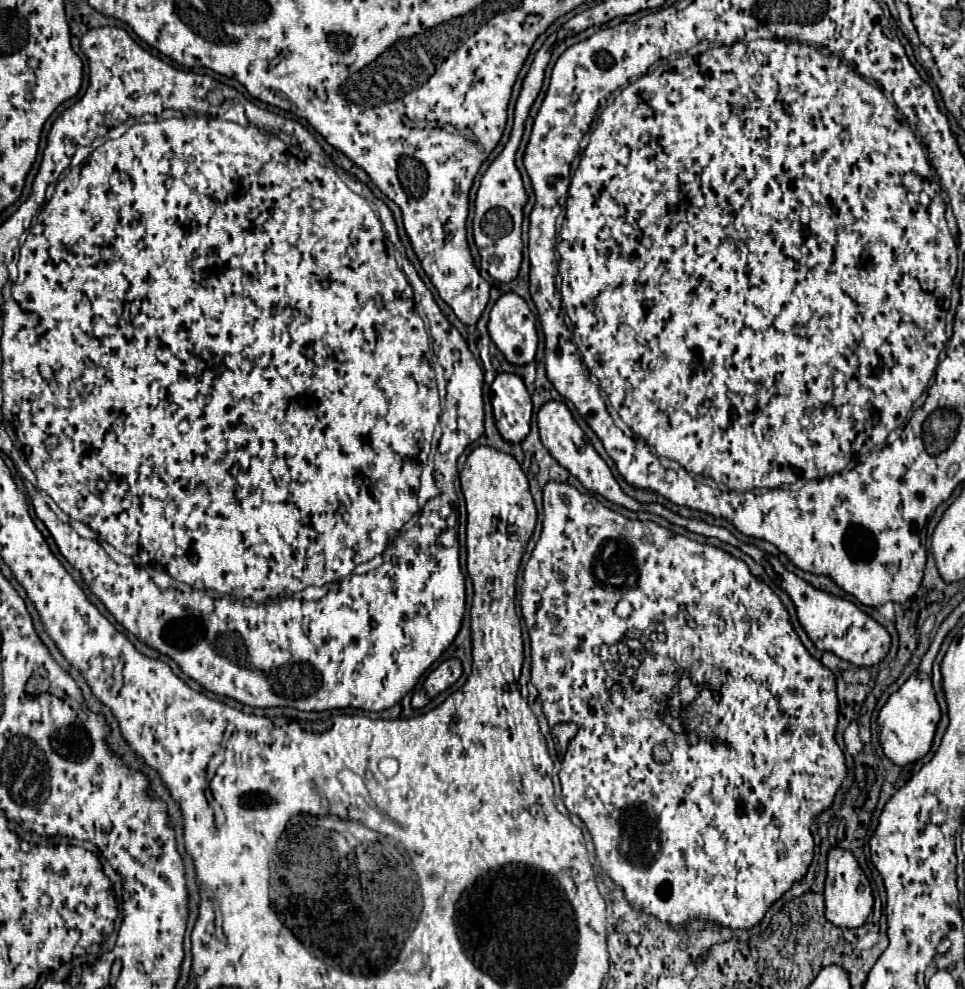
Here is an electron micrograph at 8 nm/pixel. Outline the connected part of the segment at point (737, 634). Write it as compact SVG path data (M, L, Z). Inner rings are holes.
M549 481L549 483L547 483L547 485L545 485L545 487L543 487L543 531L541 531L541 537L539 537L539 541L537 541L537 547L535 547L535 549L533 549L533 553L531 553L531 559L529 559L529 561L527 561L527 565L525 565L525 575L523 575L523 577L525 577L525 581L523 581L523 587L521 587L521 589L523 589L523 591L521 591L521 611L523 611L523 617L525 617L525 625L527 625L527 631L529 631L529 639L531 639L531 683L533 683L533 685L535 685L535 689L537 689L537 691L539 691L539 697L541 697L541 701L543 701L543 713L545 713L545 717L547 717L547 723L549 723L549 727L553 727L553 725L557 725L557 723L575 723L575 725L577 725L577 727L579 727L579 733L577 733L577 735L575 735L575 739L571 739L571 741L569 741L569 747L567 747L567 751L565 751L565 755L563 755L563 759L561 759L561 771L559 771L559 779L561 779L561 787L563 787L563 803L565 803L565 805L567 805L567 811L569 811L569 813L575 813L575 815L579 815L579 817L581 817L581 821L585 821L585 825L587 825L587 829L589 829L589 833L591 833L591 837L593 837L593 845L595 845L595 853L597 853L597 857L599 857L599 863L601 863L601 867L603 867L603 871L605 871L605 873L607 873L607 875L609 875L609 877L611 877L611 879L613 879L613 883L615 883L615 885L619 885L619 887L621 887L621 889L623 889L623 893L625 893L625 897L627 897L627 901L629 901L629 903L631 903L631 907L633 907L633 909L639 909L639 911L643 911L643 913L647 913L647 915L653 915L653 917L657 917L657 919L659 919L659 921L661 921L661 923L667 923L667 925L669 925L669 927L671 927L671 929L683 929L683 927L685 927L685 925L687 925L687 923L689 923L689 921L691 921L691 919L703 919L703 921L709 921L709 923L717 923L717 925L721 925L721 927L731 927L731 929L749 929L749 927L753 927L753 925L757 925L757 923L759 923L759 921L761 921L761 919L763 919L763 915L765 915L765 913L767 913L767 909L769 909L769 907L771 907L771 905L773 905L773 903L775 903L775 901L777 901L777 899L779 899L779 897L781 897L781 895L783 895L783 893L785 893L785 891L789 891L789 889L791 889L791 887L793 887L793 883L797 883L797 881L801 881L801 879L803 879L803 877L805 877L805 873L807 873L807 869L809 869L809 865L811 865L811 859L813 859L813 849L815 849L815 843L813 843L813 835L811 835L811 823L813 823L813 819L815 819L815 817L817 817L817 815L819 815L819 813L821 813L821 811L825 811L825 809L829 809L829 807L831 807L831 805L833 805L833 799L835 799L835 793L837 793L837 791L839 791L839 787L841 787L841 783L843 783L843 781L845 781L845 777L847 777L847 765L845 765L845 755L843 755L843 751L841 751L841 747L839 747L839 745L837 745L837 741L835 741L835 729L837 729L837 717L839 717L839 699L837 699L837 691L835 691L835 687L837 687L837 685L835 685L835 675L833 675L833 673L831 673L831 671L829 671L829 669L827 669L827 667L823 667L823 665L821 665L821 663L819 663L819 661L817 661L817 659L815 659L815 657L811 657L811 653L807 653L807 649L805 649L805 647L803 647L803 643L801 643L801 639L799 639L799 635L797 635L797 633L795 633L795 629L793 629L793 625L791 625L791 623L789 623L789 613L787 613L787 609L785 609L785 605L783 605L783 603L781 603L781 599L779 599L779 597L777 597L777 595L775 595L775 593L773 593L773 589L771 589L771 587L769 587L769 585L767 585L767 583L765 583L765 581L763 581L763 579L761 579L761 577L757 577L757 575L753 575L753 573L751 573L751 571L749 571L749 567L747 567L747 563L745 563L745 561L741 561L741 559L735 559L735 557L733 557L733 555L729 555L729 553L727 553L727 551L723 551L723 549L719 549L719 547L713 547L713 545L707 545L707 543L705 543L705 545L703 545L703 543L697 543L697 541L691 541L691 539L687 539L687 537L683 537L683 535L673 535L673 533L671 533L671 531L669 531L669 529L665 529L665 527L661 527L661 525L657 525L657 523L653 523L653 521L639 521L639 519L625 519L625 517L623 517L623 515L621 515L621 513L617 513L617 511L611 511L611 509L607 509L607 507L605 507L605 505L603 505L603 503L599 503L599 501L597 501L597 499L595 499L595 497L593 497L593 495L583 495L583 493L579 493L579 491L577 491L577 489L575 489L575 487L573 487L573 485L569 485L569 483L557 483L557 481ZM627 639L639 639L639 641L641 641L641 643L643 643L643 645L645 645L645 659L643 659L643 657L641 657L641 661L639 661L639 667L637 667L637 669L635 669L635 671L631 671L631 675L625 675L625 655L639 655L639 653L635 653L635 651L631 651L631 649L627 649L627 645L625 645L625 641L627 641ZM695 645L699 645L699 657L697 657L697 661L693 661L693 657L691 657L691 655L693 655L693 651L695 651ZM607 661L613 661L613 663L621 663L621 671L623 671L623 675L625 675L625 681L623 681L623 683L617 683L617 681L613 681L613 679L611 679L611 677L609 677L609 673L607 673L607 671L605 671L605 663L607 663ZM711 689L715 689L715 691L717 691L717 697L713 697L713 695L711 695ZM669 691L671 691L671 693L673 693L673 695L677 695L677 697L679 697L679 701L677 701L677 699L675 699L675 697L673 697L673 699L671 699L671 705L669 705L669 695L663 695L663 693L669 693ZM659 699L661 699L661 709L663 709L663 715L661 715L661 719L663 719L663 721L665 721L665 725L667 725L667 727L665 727L665 725L663 725L663 723L661 723L661 721L659 721L659 719L657 719L657 717L655 717L655 713L657 713L657 711L659 711ZM685 709L687 709L687 713L685 713L685 729L687 729L687 733L689 733L689 735L687 735L687 737L688 737L688 742L689 742L689 745L695 745L695 743L697 743L697 741L699 741L699 737L701 737L701 741L699 741L699 745L695 745L695 747L687 747L687 737L683 737L683 735L677 735L677 733L673 733L673 731L671 731L671 729L679 729L679 731L682 731L682 729L683 729L683 726L682 726L682 724L681 724L681 723L682 723L682 721L683 721L683 718L682 718L682 715L683 715L683 711L685 711ZM715 733L717 733L717 735L719 735L719 737L723 737L723 739L725 739L725 741L727 741L727 743L729 743L729 745L713 745L713 743L711 743L711 739L713 739L713 735L715 735ZM657 743L667 743L667 747L669 747L669 751L671 751L671 753L673 753L673 765L661 765L661 763L657 763L657 761L655 761L655 759L653 759L653 747L655 747L655 745L657 745Z

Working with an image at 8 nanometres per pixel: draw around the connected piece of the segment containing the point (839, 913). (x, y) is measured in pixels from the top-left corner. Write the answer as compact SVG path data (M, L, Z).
M833 847L827 855L827 879L825 879L825 917L827 921L843 929L861 927L871 915L871 909L873 909L873 891L857 859L849 851L841 847Z

